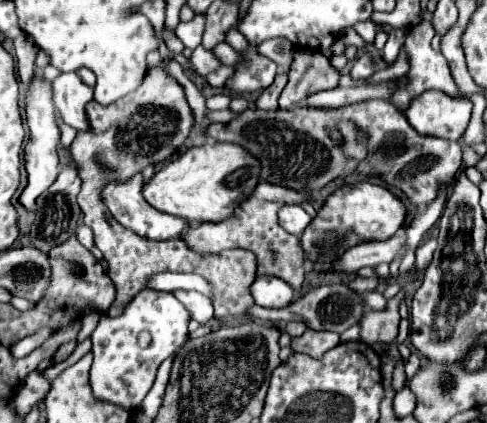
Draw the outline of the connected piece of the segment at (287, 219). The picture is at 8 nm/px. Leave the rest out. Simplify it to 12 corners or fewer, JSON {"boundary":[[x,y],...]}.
{"boundary":[[286,205],[278,221],[288,233],[300,235],[312,217],[300,205]]}

